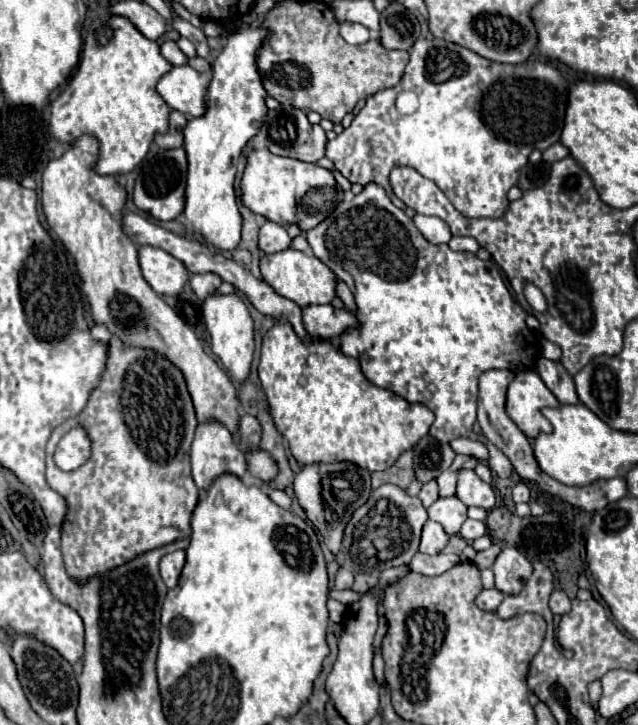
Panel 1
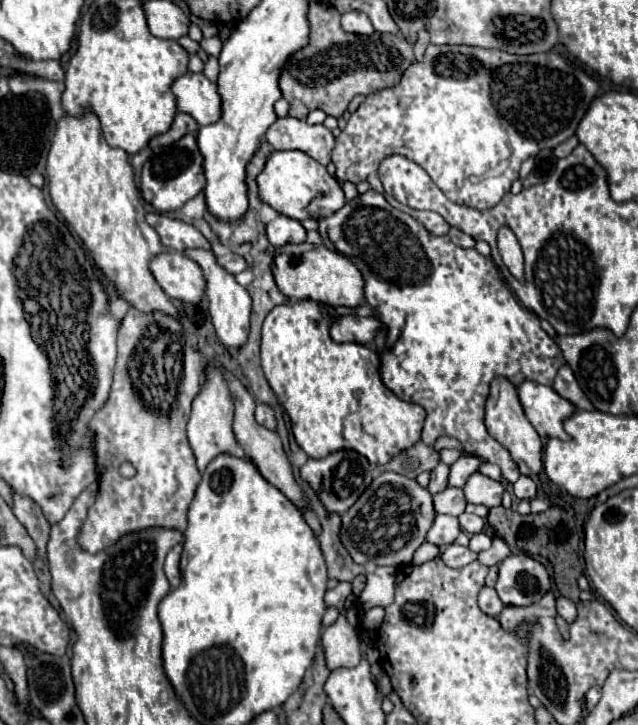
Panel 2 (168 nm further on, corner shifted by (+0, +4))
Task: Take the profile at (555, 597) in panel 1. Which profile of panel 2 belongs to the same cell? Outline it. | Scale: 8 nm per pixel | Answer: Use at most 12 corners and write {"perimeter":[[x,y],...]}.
{"perimeter":[[557,598],[557,614],[567,622],[577,616],[575,604],[569,598]]}

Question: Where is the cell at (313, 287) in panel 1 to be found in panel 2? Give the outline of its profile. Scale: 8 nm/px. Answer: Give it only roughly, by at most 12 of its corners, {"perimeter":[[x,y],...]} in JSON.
{"perimeter":[[285,244],[271,272],[289,300],[355,308],[363,276],[323,244]]}

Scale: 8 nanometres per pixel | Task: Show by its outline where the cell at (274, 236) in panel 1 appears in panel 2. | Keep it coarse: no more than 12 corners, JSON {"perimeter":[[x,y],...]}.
{"perimeter":[[277,216],[267,224],[273,246],[305,242],[299,220]]}

